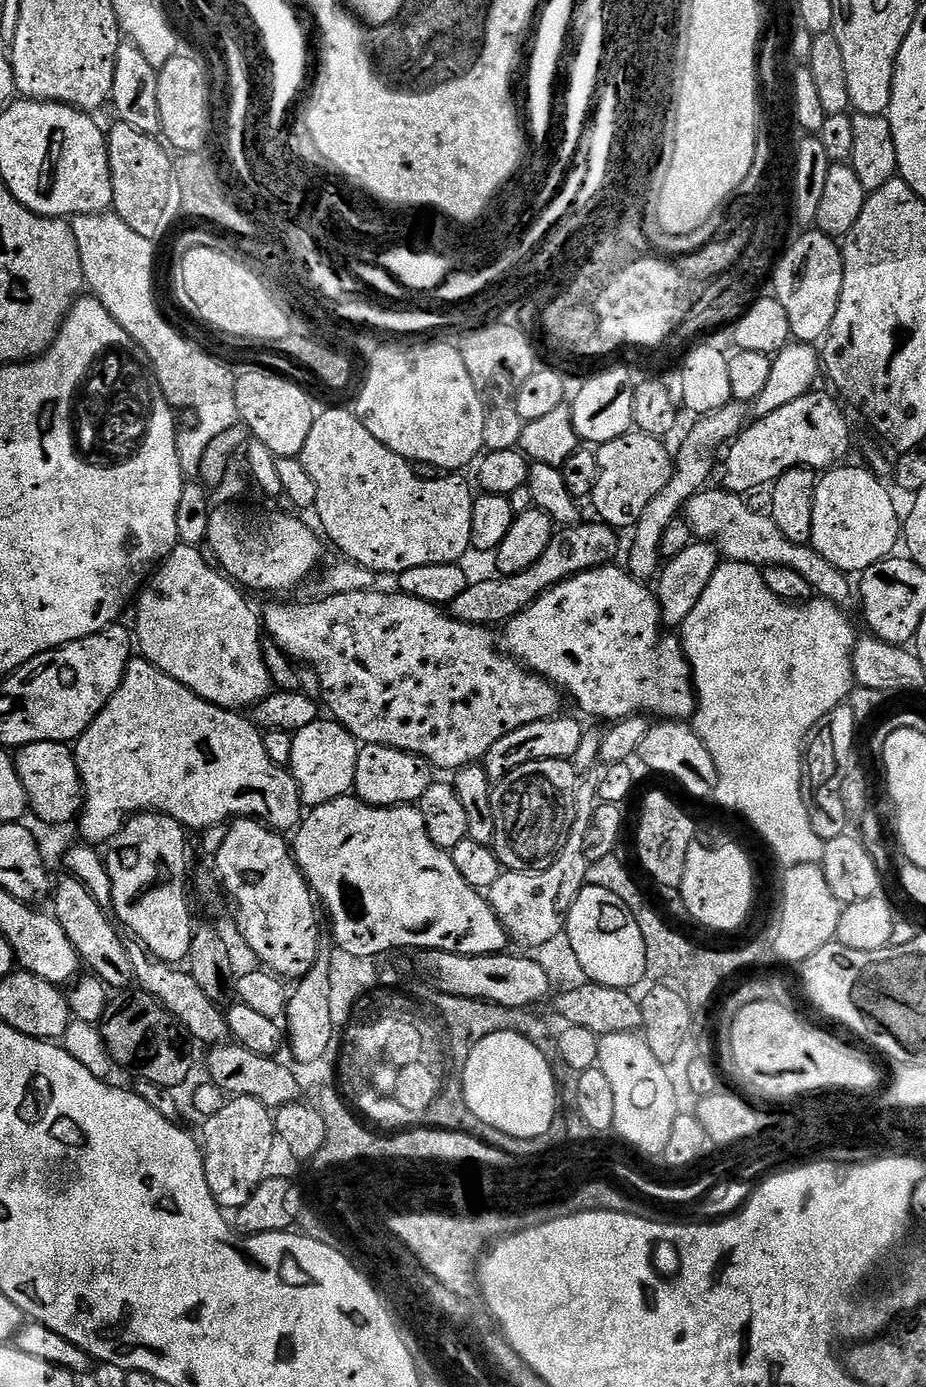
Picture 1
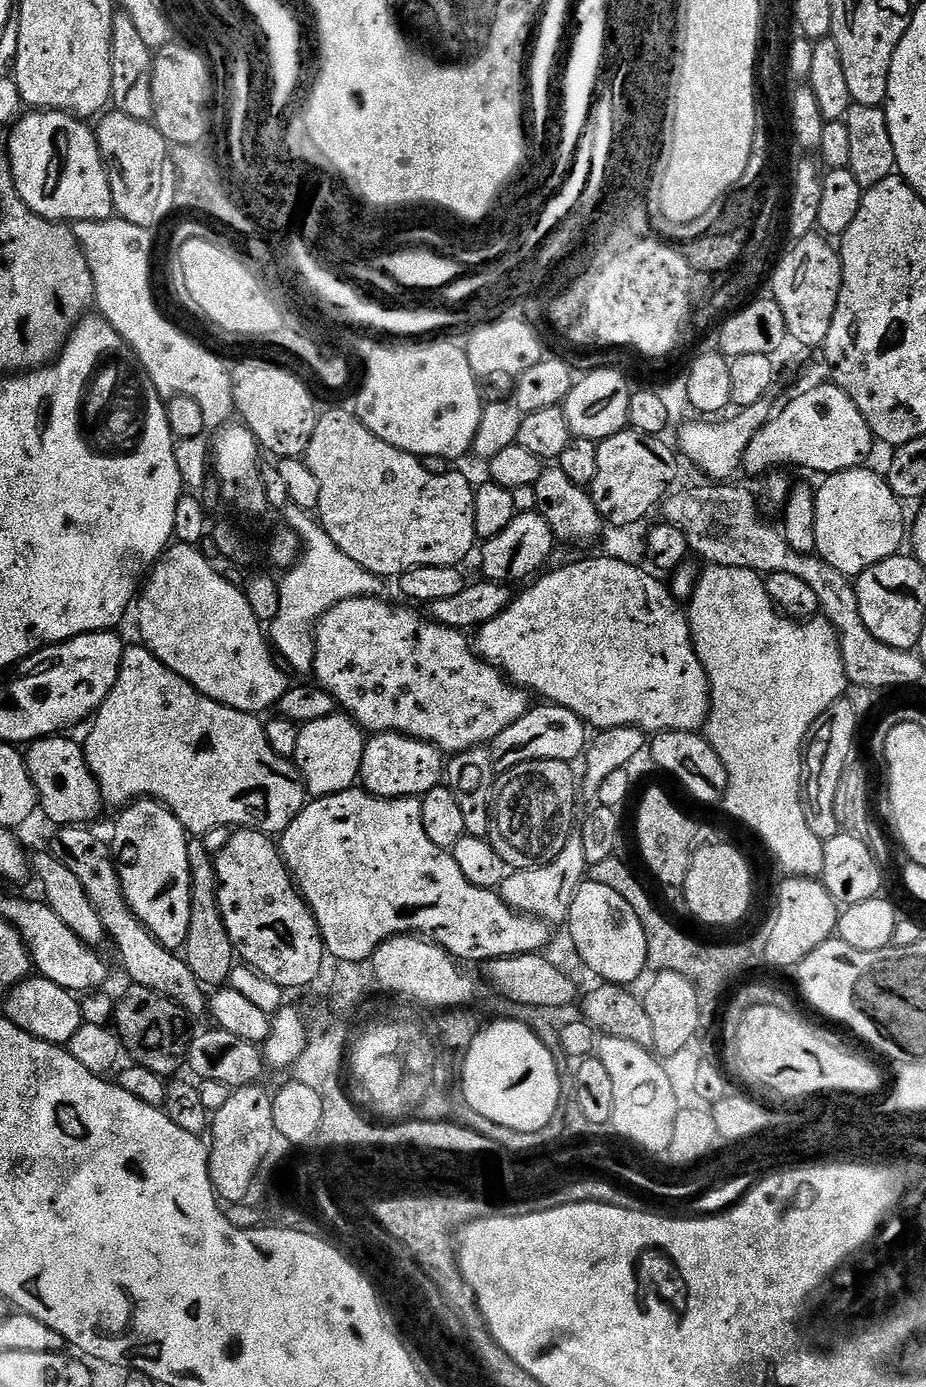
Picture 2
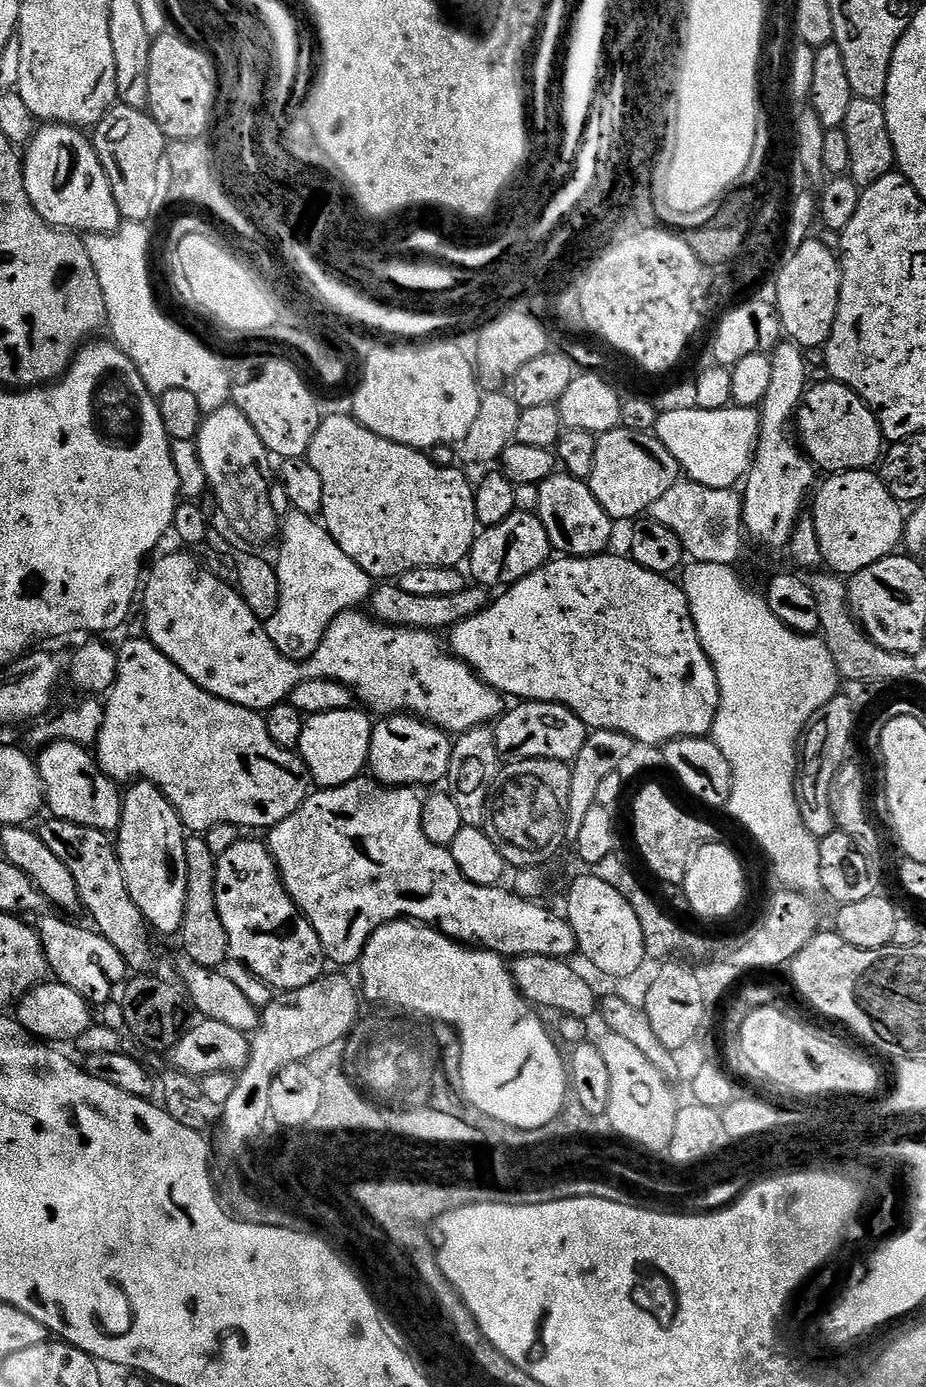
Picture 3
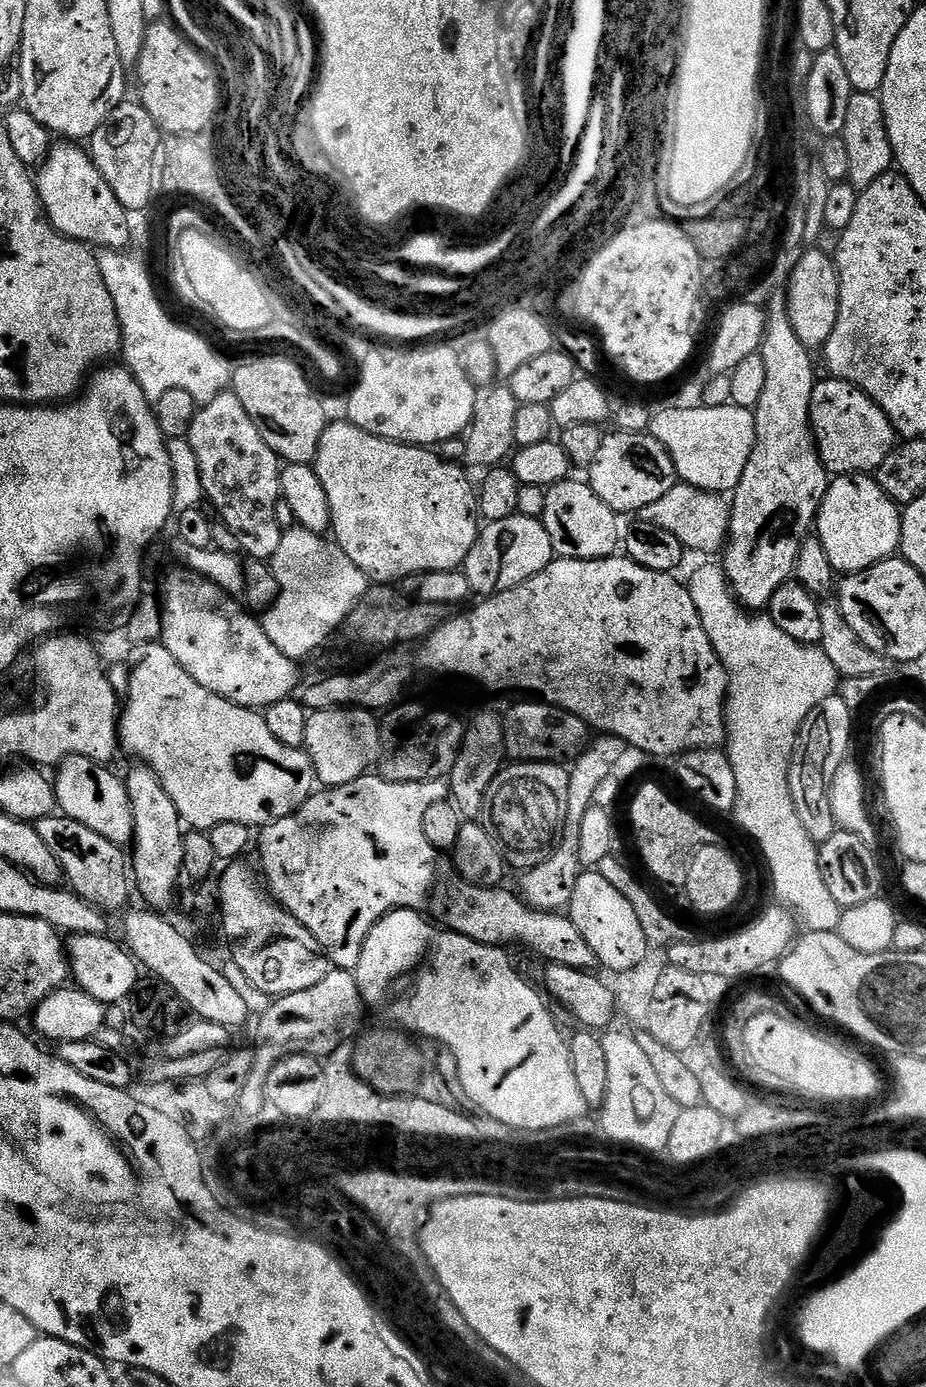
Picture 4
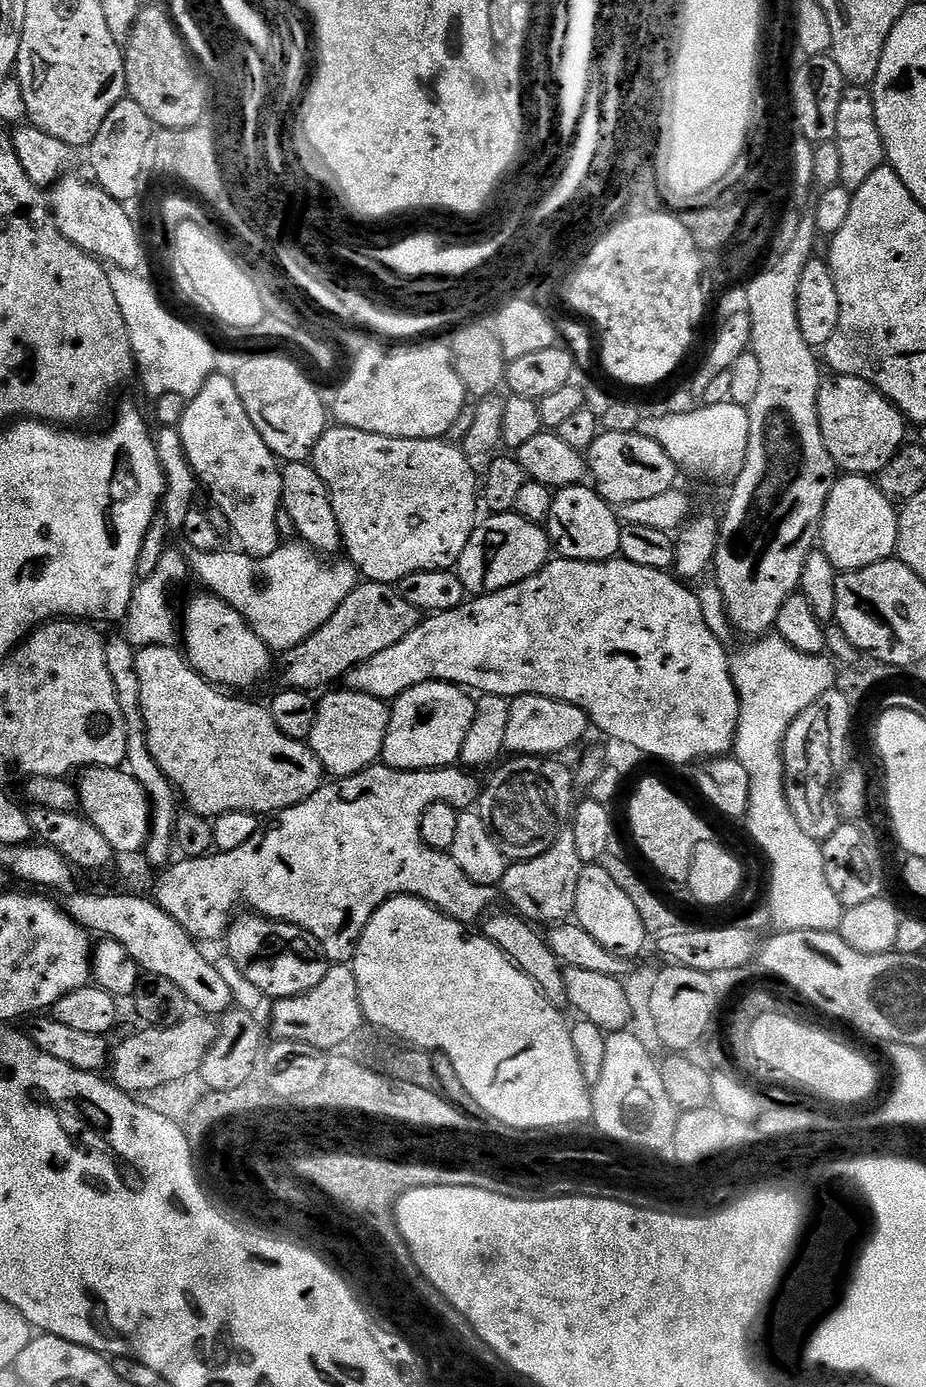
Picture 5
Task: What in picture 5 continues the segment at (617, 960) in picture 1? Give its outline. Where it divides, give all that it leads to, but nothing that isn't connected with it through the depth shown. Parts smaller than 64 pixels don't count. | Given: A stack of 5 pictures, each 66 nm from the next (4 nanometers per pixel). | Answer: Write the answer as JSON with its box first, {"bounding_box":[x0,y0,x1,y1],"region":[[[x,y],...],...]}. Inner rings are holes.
{"bounding_box":[574,863,646,958],"region":[[[603,863],[581,867],[574,920],[582,926],[582,930],[586,930],[586,934],[591,934],[599,945],[616,956],[636,958],[644,948],[646,933],[642,926],[642,917],[634,907],[634,902],[630,902],[630,897],[620,889],[618,882],[614,882],[614,878],[606,874]]]}

